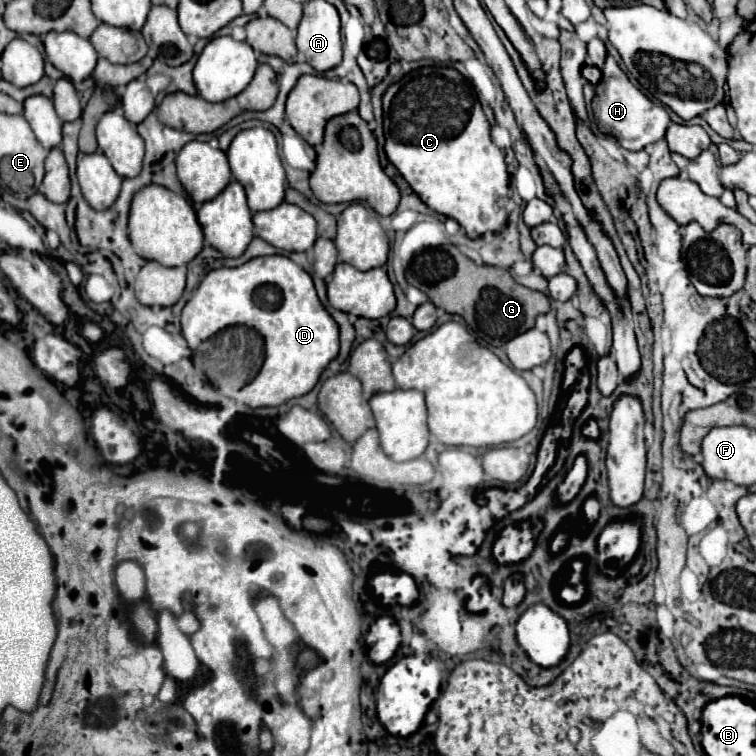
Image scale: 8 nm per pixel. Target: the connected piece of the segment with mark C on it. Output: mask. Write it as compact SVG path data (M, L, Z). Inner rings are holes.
M453 68L413 70L387 88L383 96L383 126L387 158L395 164L415 194L431 210L457 220L469 238L479 238L485 232L499 232L507 226L509 214L505 204L509 198L509 172L503 152L489 136L489 122L471 88L471 82Z

